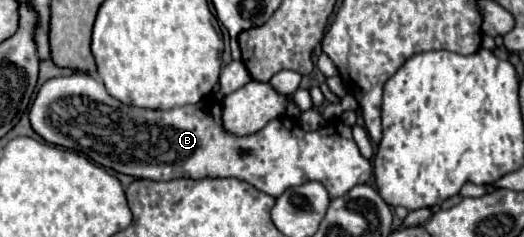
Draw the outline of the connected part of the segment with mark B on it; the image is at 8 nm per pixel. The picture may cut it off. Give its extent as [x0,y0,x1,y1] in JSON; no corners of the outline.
[29,72,371,198]

